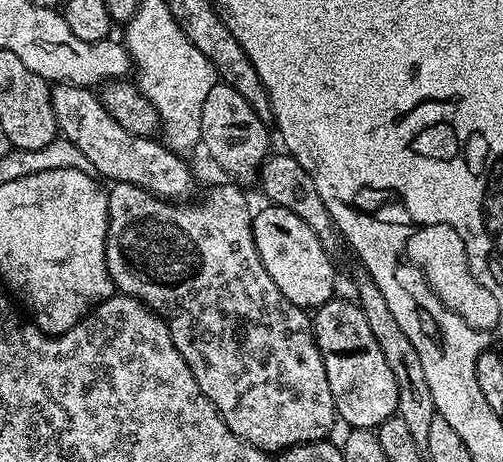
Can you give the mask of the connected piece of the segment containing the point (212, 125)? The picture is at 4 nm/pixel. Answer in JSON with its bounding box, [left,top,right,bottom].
[201,83,271,182]

